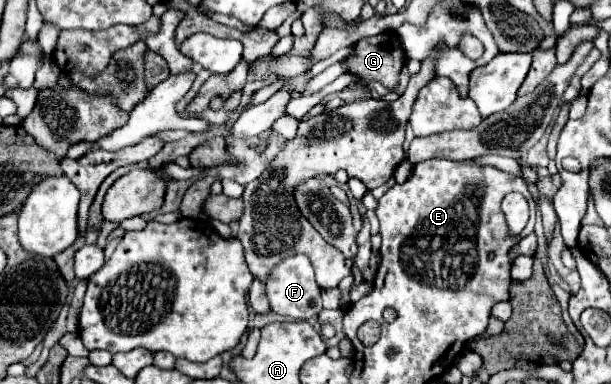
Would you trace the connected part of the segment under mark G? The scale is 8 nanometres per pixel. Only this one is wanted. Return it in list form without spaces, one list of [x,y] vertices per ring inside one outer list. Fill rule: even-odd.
[[[382,32],[374,38],[358,40],[352,46],[350,54],[342,60],[344,72],[354,76],[354,82],[350,84],[350,88],[354,88],[354,90],[362,90],[370,82],[380,82],[384,88],[396,90],[400,84],[400,70],[404,64],[406,64],[406,52],[402,50],[402,42],[400,42],[396,32]]]

